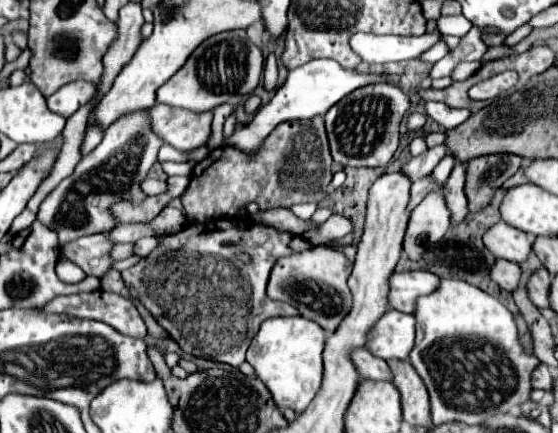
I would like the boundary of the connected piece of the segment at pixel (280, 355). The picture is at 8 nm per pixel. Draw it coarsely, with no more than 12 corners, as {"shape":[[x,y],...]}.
{"shape":[[300,315],[260,325],[246,361],[280,409],[322,381],[324,329]]}

